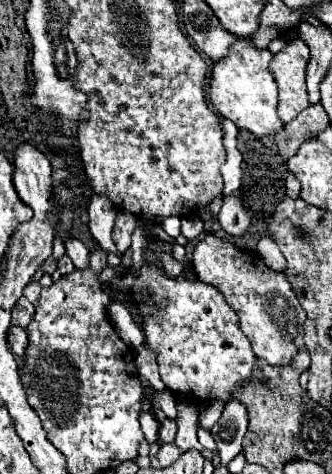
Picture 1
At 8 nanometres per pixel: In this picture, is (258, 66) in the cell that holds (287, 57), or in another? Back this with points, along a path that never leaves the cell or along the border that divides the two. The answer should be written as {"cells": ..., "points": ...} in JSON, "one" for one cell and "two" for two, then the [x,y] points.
{"cells":"two","points":[[273,56],[268,68],[278,87],[277,113],[278,118],[280,118],[283,124]]}

